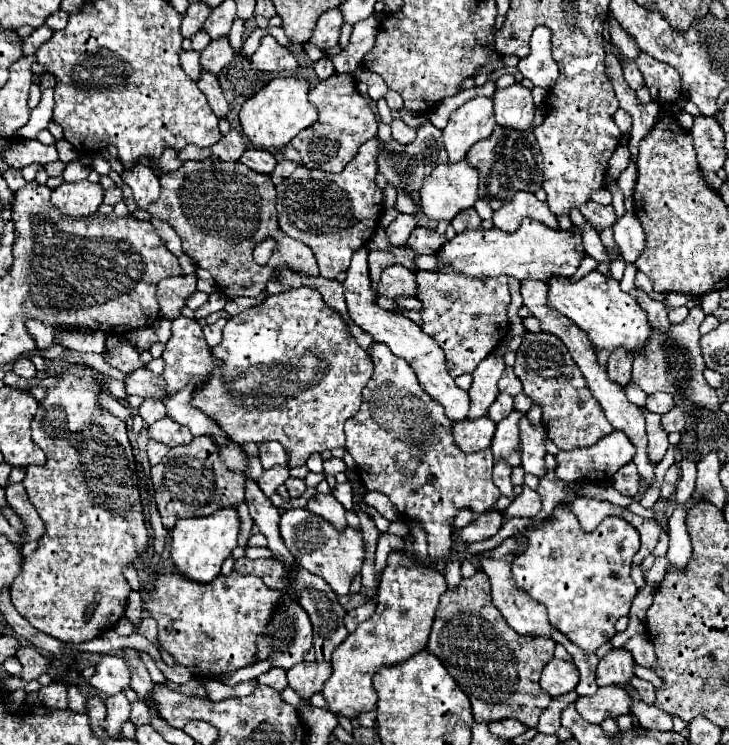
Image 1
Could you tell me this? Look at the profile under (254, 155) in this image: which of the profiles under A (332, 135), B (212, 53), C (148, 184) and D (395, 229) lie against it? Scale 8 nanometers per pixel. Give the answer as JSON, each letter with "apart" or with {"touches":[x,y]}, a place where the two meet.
{"A":"apart","B":"apart","C":"apart","D":"apart"}

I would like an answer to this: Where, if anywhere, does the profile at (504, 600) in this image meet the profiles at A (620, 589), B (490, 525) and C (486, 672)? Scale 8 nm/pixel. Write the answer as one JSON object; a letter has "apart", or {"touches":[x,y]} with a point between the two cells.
{"A":{"touches":[527,595]},"B":"apart","C":{"touches":[502,614]}}

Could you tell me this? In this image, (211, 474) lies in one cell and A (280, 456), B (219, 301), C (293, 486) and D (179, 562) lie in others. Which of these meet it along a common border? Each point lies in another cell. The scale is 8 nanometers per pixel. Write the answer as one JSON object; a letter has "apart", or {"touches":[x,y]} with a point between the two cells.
{"A":"apart","B":"apart","C":"apart","D":{"touches":[202,516]}}

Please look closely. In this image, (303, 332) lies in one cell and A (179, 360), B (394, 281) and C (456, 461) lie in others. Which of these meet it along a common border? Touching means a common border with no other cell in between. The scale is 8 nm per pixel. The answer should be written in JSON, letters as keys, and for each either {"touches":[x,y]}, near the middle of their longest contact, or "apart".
{"A":{"touches":[216,370]},"B":"apart","C":{"touches":[361,397]}}

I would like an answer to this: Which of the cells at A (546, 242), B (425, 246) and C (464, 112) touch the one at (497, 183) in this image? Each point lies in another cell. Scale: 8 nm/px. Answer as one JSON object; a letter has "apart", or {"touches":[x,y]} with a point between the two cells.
{"A":"apart","B":"apart","C":{"touches":[479,140]}}

